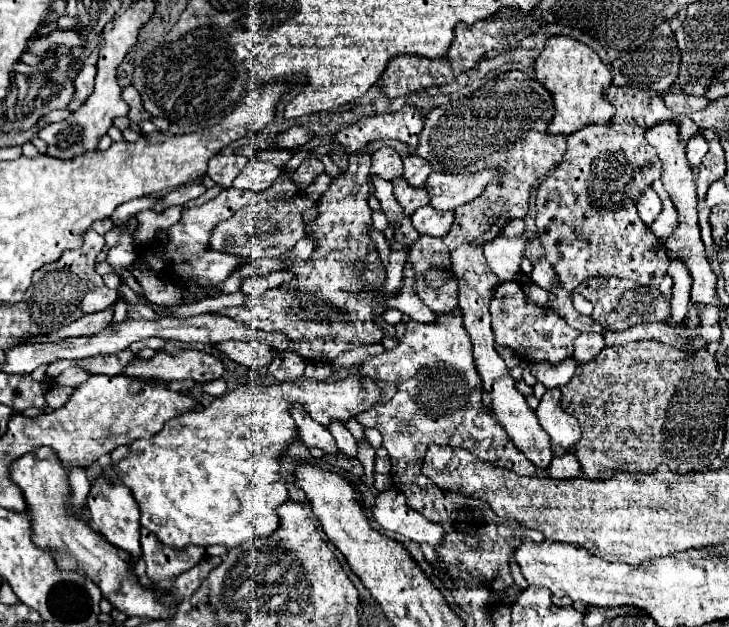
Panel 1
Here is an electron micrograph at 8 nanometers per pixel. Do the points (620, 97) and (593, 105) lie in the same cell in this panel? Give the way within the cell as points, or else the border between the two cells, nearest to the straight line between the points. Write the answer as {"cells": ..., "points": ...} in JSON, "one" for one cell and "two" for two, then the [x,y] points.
{"cells":"two","points":[[566,137],[574,132],[578,132],[578,130],[582,130],[587,125],[611,124],[615,114],[614,105],[607,97],[607,91],[611,84]]}

